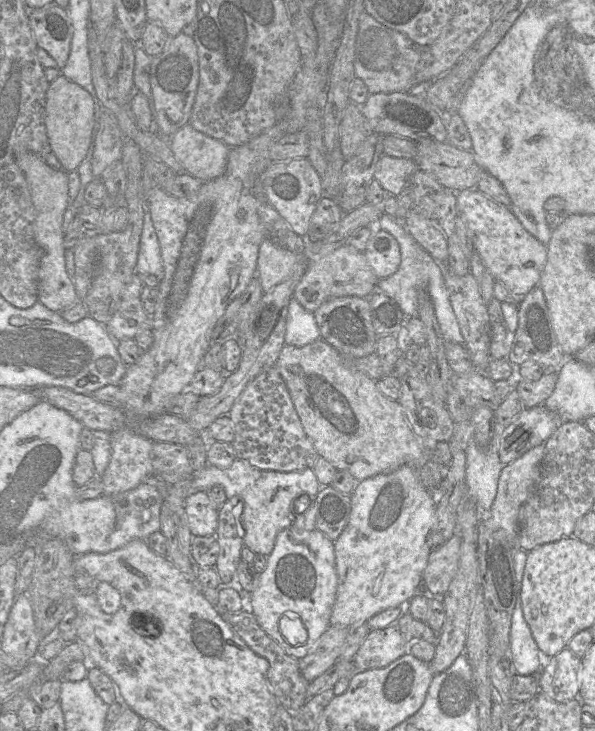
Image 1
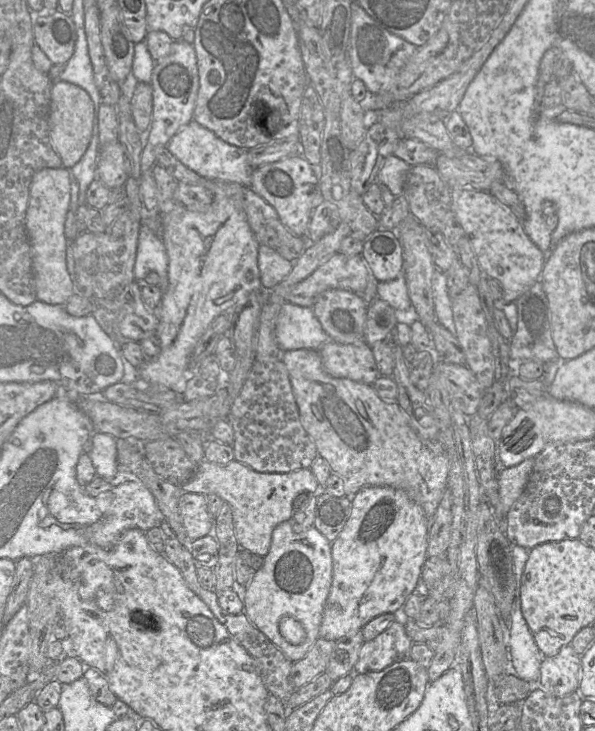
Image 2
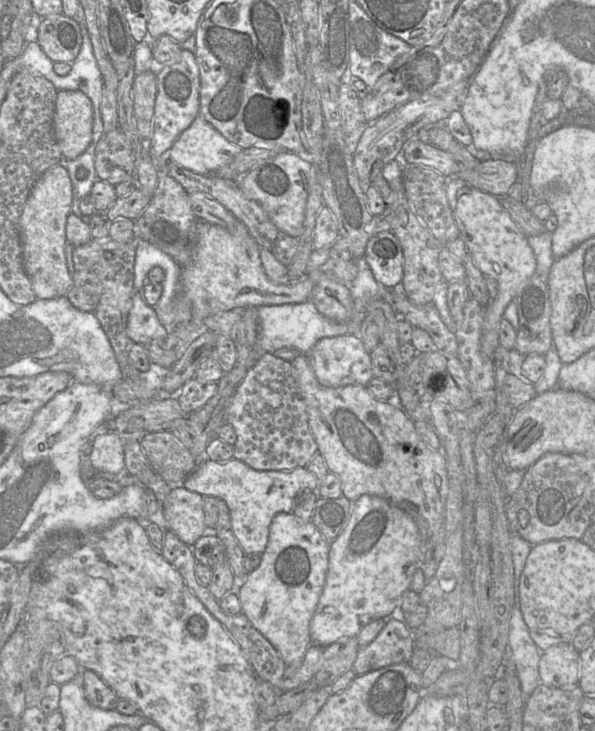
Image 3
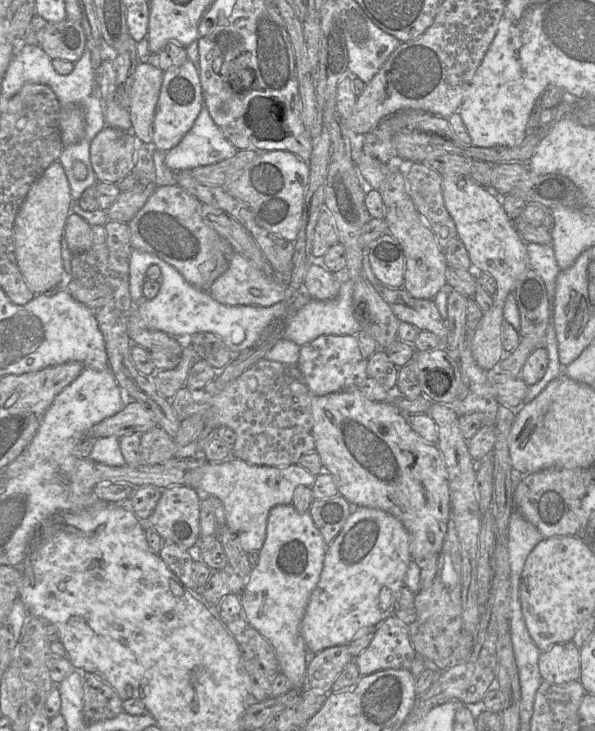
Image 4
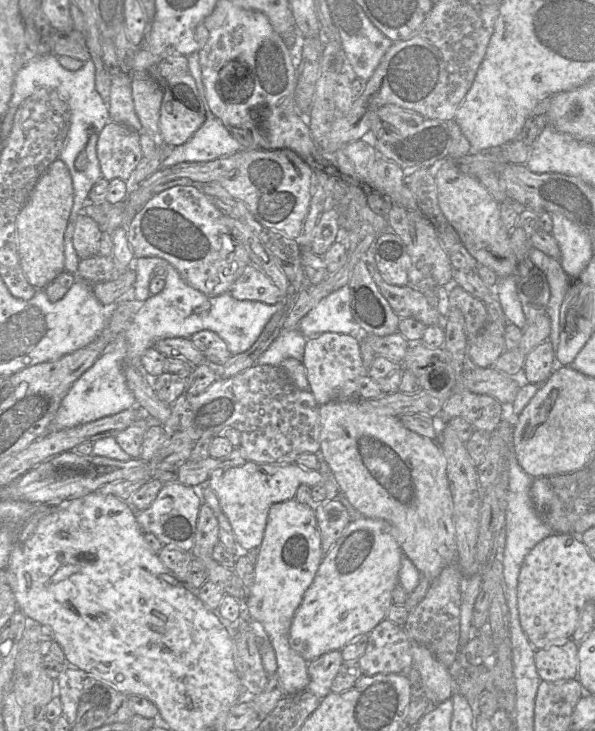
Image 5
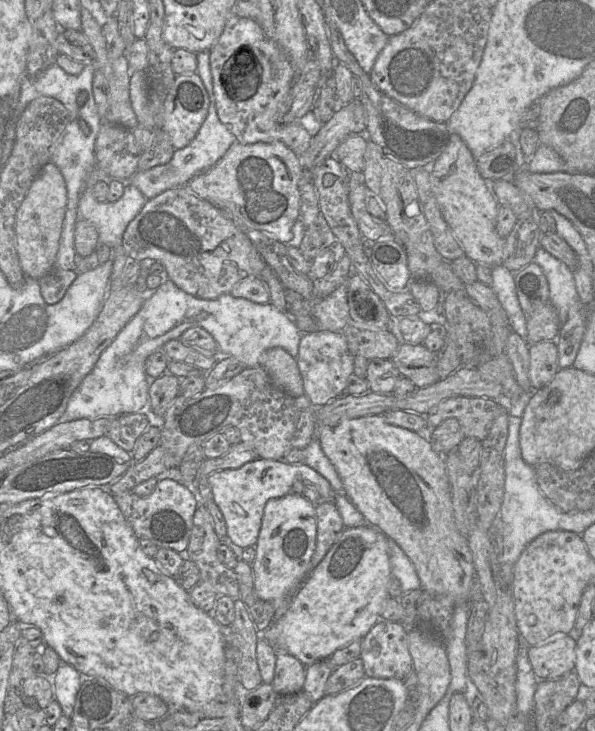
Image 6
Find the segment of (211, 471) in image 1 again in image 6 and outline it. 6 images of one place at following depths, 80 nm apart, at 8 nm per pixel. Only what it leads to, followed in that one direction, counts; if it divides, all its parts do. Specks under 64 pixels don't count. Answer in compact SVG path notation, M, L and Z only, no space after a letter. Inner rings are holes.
M257 458L240 468L225 469L210 474L208 482L212 490L212 498L225 519L227 538L243 549L255 546L267 501L290 493L297 479L313 484L322 501L333 501L335 492L330 483L306 464L291 465L283 460Z

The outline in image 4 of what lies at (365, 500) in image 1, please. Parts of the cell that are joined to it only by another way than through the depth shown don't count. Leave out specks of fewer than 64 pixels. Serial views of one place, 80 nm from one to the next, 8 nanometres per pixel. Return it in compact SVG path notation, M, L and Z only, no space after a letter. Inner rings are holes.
M351 505L352 513L344 527L327 547L320 579L311 593L301 622L301 635L310 655L333 646L348 645L363 630L376 628L397 609L400 591L412 560L409 535L392 515L373 508Z

